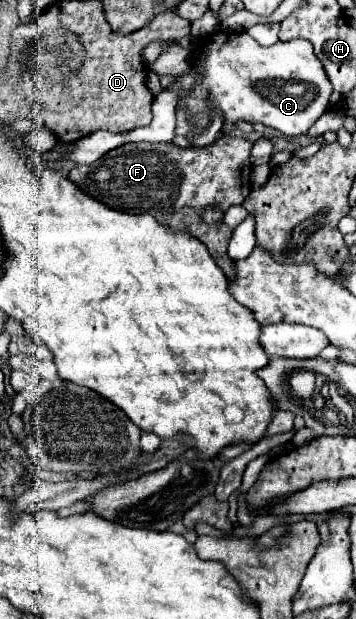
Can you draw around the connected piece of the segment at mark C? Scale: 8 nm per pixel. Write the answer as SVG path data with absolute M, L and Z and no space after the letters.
M216 32L206 40L206 54L202 54L198 64L194 64L190 72L176 76L166 90L188 92L186 96L180 96L176 108L190 116L206 114L212 120L212 112L220 114L224 118L222 134L234 132L236 122L244 120L250 124L260 122L280 130L284 136L306 134L328 110L332 94L324 66L316 58L310 42L290 40L264 48L246 32Z

